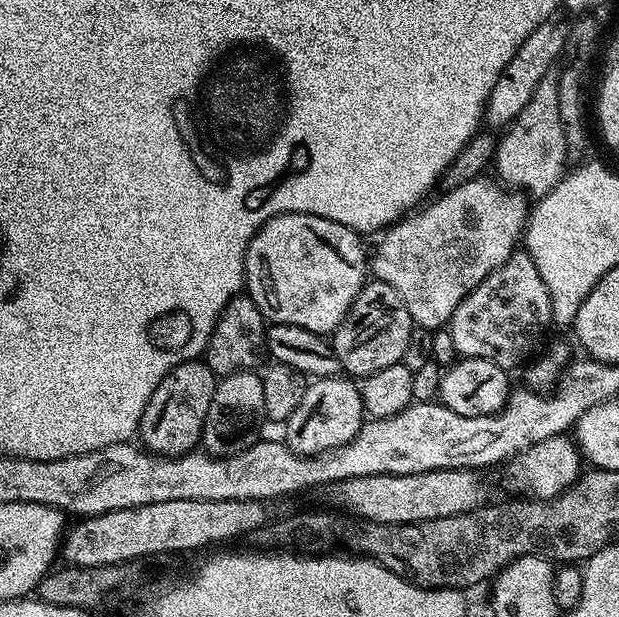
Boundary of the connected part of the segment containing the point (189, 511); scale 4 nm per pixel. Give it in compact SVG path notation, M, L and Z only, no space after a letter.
M246 499L245 501L205 501L202 505L191 504L189 501L157 501L153 505L141 505L140 507L130 507L129 509L117 509L104 515L89 515L78 520L75 528L71 528L64 534L61 547L61 555L70 566L73 567L100 567L101 565L113 565L114 563L130 563L132 561L143 561L148 557L146 555L171 555L174 551L199 551L202 547L214 548L216 545L227 545L230 539L242 540L249 533L261 529L266 523L273 523L280 518L280 504L275 501L264 501L262 499Z

